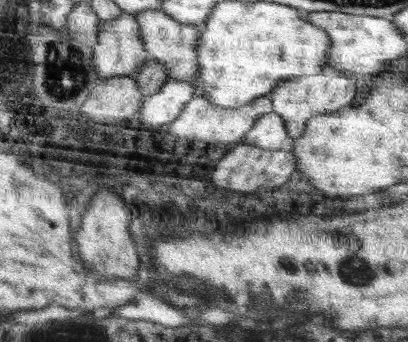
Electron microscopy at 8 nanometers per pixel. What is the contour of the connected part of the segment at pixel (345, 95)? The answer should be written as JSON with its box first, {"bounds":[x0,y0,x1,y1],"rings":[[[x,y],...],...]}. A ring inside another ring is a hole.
{"bounds":[268,74,355,139],"rings":[[[321,74],[320,76],[301,76],[285,80],[271,92],[268,97],[272,99],[272,111],[281,116],[286,126],[287,135],[293,139],[303,135],[304,129],[307,128],[308,122],[315,116],[327,114],[327,111],[339,111],[339,107],[351,103],[355,85],[351,81],[341,83],[339,76]],[[339,99],[339,105],[335,107],[333,101]]]}

